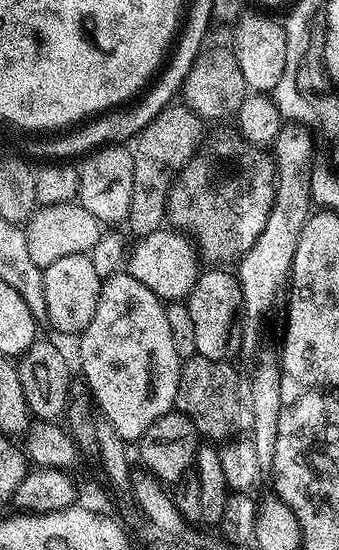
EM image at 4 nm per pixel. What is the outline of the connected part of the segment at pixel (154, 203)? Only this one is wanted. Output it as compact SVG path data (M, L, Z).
M171 104L163 108L160 112L160 116L156 116L156 120L152 120L152 124L148 124L148 128L144 128L132 142L132 204L130 205L130 216L128 219L128 226L131 226L135 230L135 235L141 236L144 234L151 234L153 230L159 229L167 221L168 218L168 207L170 205L170 190L174 187L174 182L177 181L182 170L194 159L195 154L199 150L203 149L204 141L202 137L205 136L206 130L204 127L204 119L197 114L197 112L190 110L185 104Z

